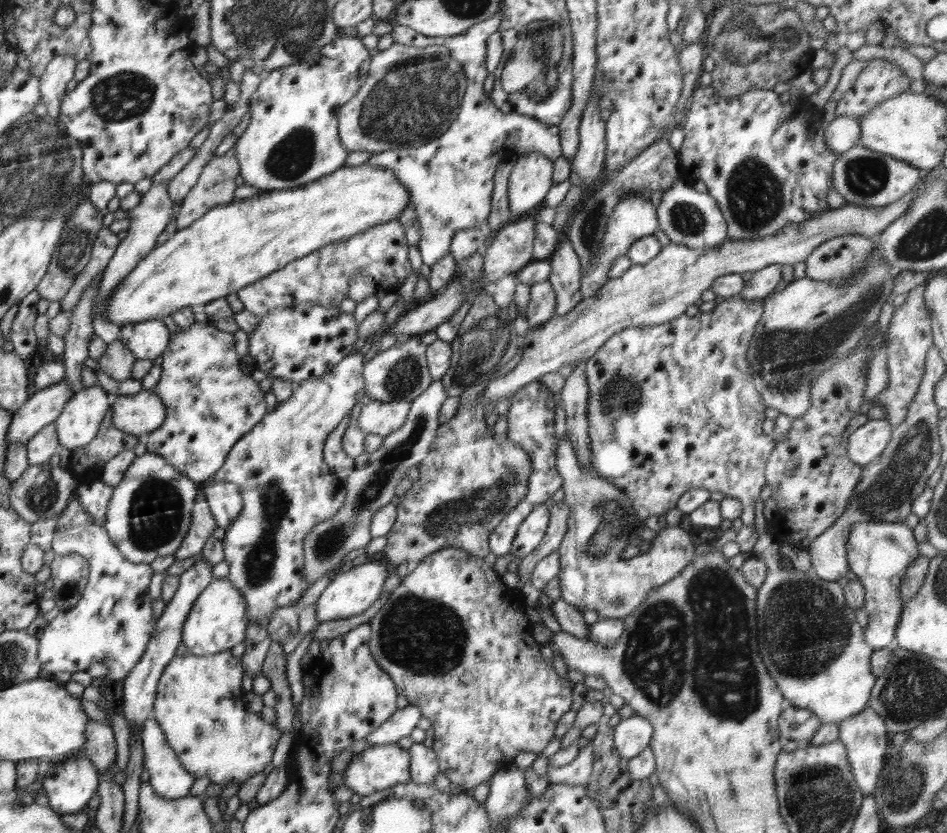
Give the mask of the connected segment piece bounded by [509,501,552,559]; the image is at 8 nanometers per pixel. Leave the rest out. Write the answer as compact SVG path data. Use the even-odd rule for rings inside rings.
M548 501L536 507L522 522L509 552L515 558L524 558L540 545L549 524L550 506L552 502Z

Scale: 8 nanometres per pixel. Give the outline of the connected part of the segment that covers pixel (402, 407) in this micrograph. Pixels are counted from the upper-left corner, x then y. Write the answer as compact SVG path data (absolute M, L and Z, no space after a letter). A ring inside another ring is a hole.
M371 399L360 410L357 426L365 435L374 433L387 437L404 424L410 407L411 401L406 399L390 402Z

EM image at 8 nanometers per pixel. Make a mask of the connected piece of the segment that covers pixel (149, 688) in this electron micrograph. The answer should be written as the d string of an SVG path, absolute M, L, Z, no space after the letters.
M201 557L179 576L179 587L170 603L166 605L164 613L156 620L156 630L150 637L148 648L145 650L141 661L133 668L129 676L124 679L122 694L122 716L128 721L131 728L143 728L153 712L154 699L156 698L158 681L166 665L176 656L176 649L181 644L181 634L185 616L190 614L192 604L198 600L203 590L214 580L212 565Z

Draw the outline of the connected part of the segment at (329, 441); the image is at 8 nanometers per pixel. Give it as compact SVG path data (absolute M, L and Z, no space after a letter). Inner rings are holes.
M348 413L328 434L322 450L324 462L330 466L332 473L340 480L346 480L349 475L356 473L354 460L342 448L342 437L350 420L352 420L352 416Z

